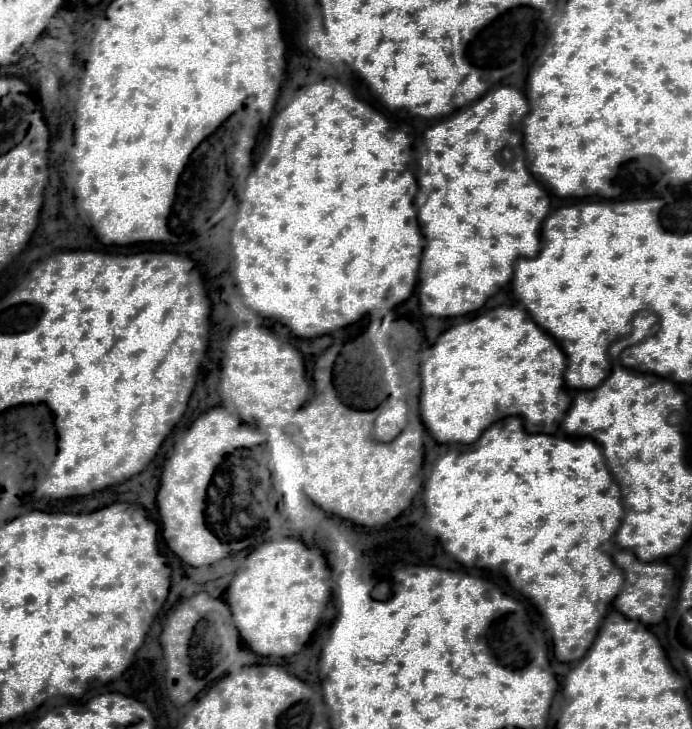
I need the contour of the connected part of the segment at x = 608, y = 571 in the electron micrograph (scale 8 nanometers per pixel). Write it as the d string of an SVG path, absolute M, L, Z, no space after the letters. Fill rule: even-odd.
M501 421L499 431L491 429L487 433L481 435L481 439L477 439L473 445L459 445L455 449L451 449L447 455L443 455L427 483L423 489L423 505L427 501L427 515L431 517L431 521L437 527L437 533L441 535L441 539L445 541L445 549L447 553L453 553L453 557L463 565L463 567L477 567L477 569L501 569L503 575L507 577L509 585L517 591L521 591L523 597L527 597L535 607L539 607L539 611L545 615L545 619L551 625L551 635L553 635L553 653L555 659L561 663L567 661L577 661L581 659L587 649L591 647L599 623L603 619L603 613L607 613L613 597L617 595L617 591L621 589L623 583L623 575L621 571L613 565L609 551L613 549L613 535L621 523L623 517L623 505L621 505L621 493L619 493L619 485L613 481L611 473L605 467L605 457L601 453L601 449L595 445L593 439L567 439L567 437L555 437L555 435L531 435L525 433L523 429L513 429L513 425L507 425Z

